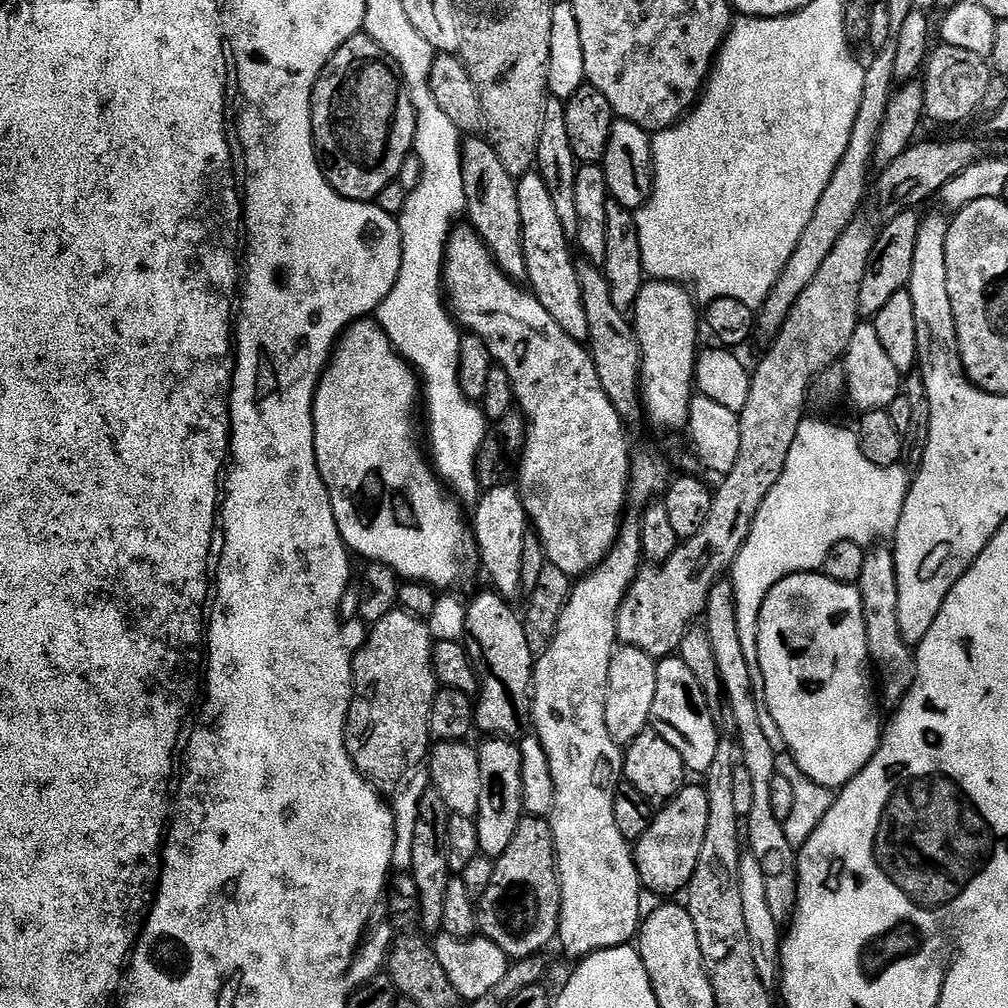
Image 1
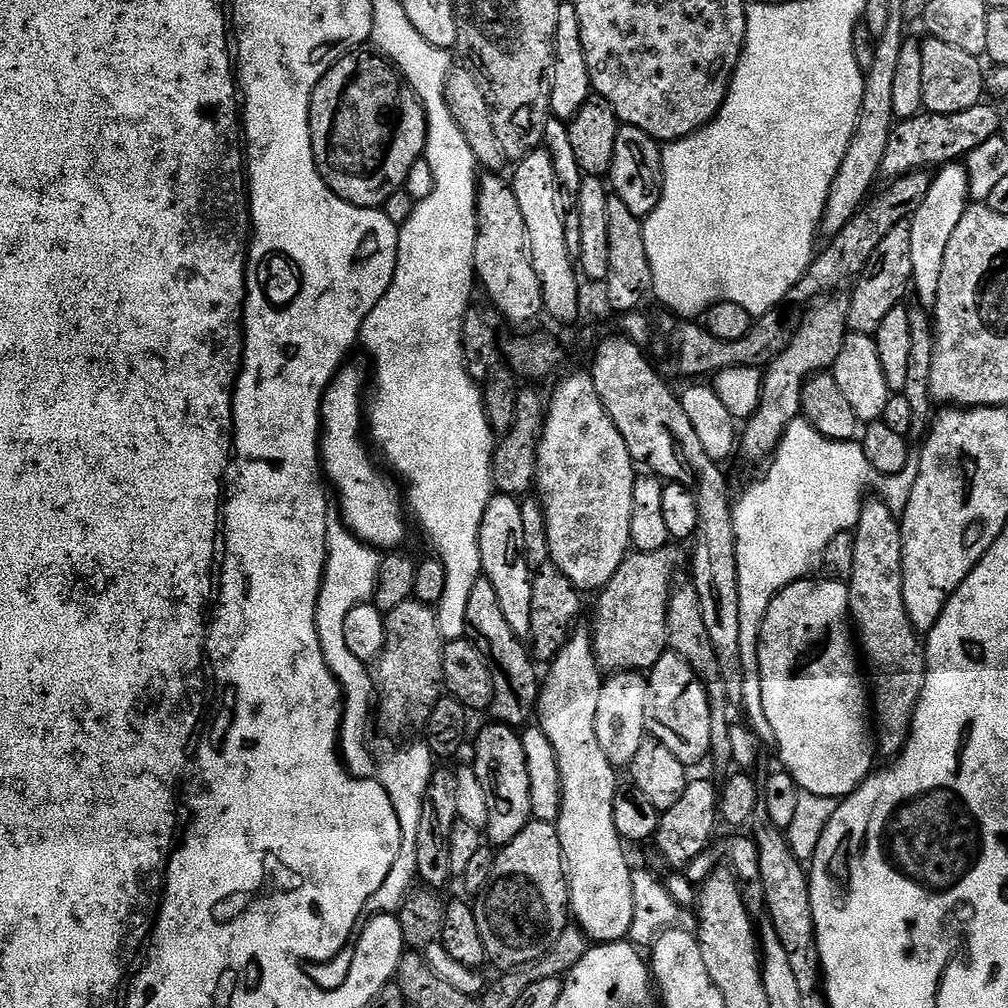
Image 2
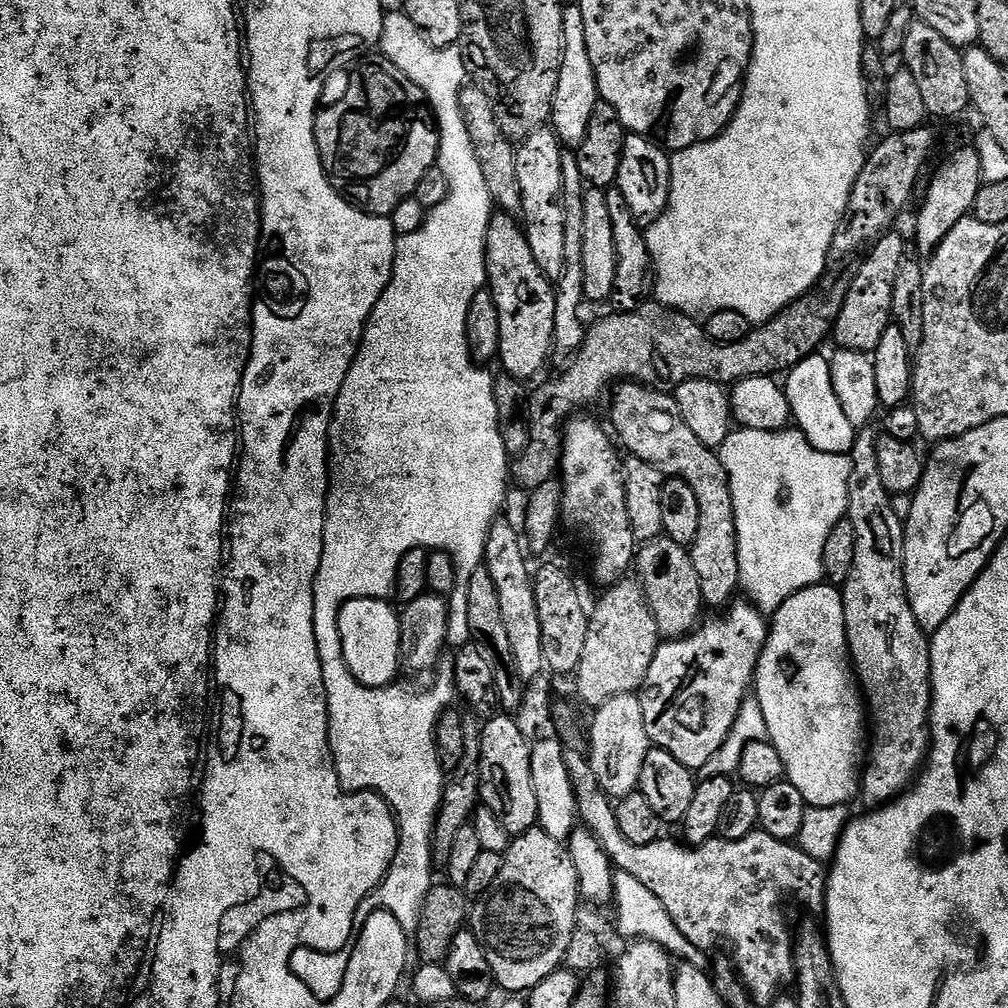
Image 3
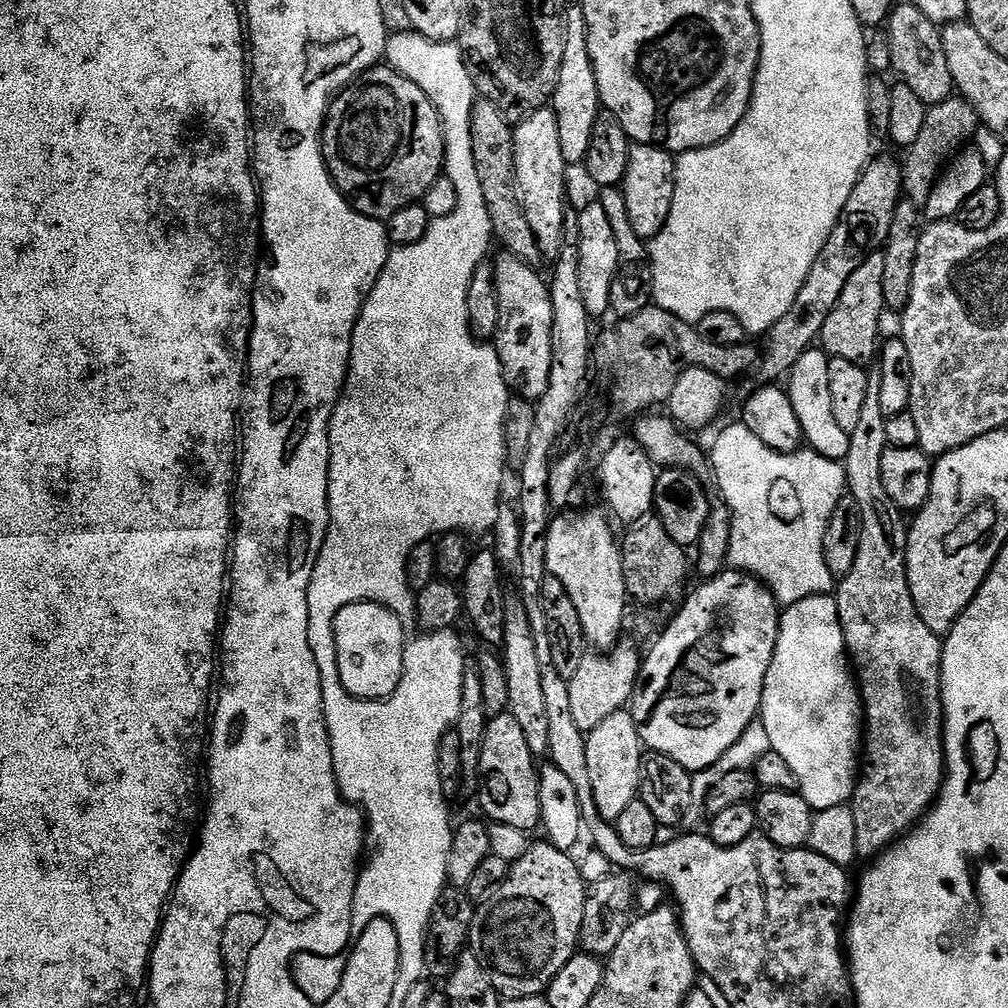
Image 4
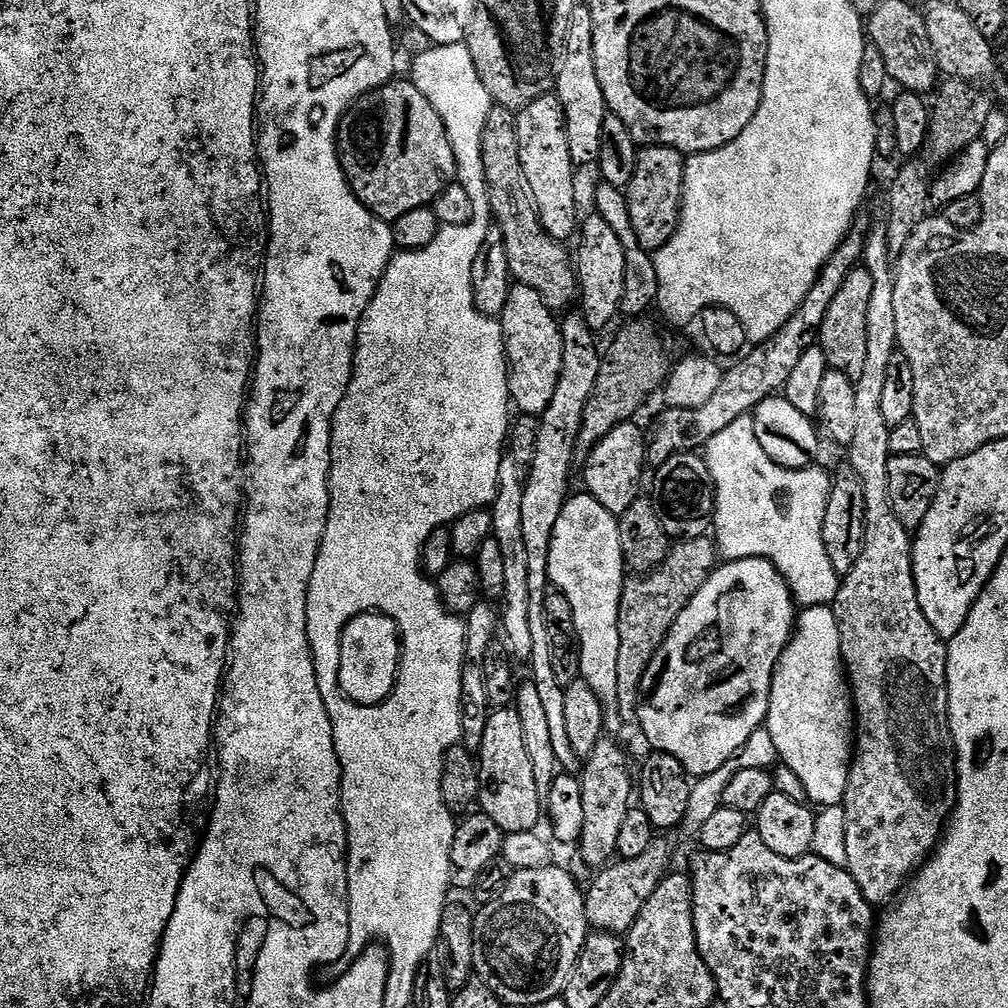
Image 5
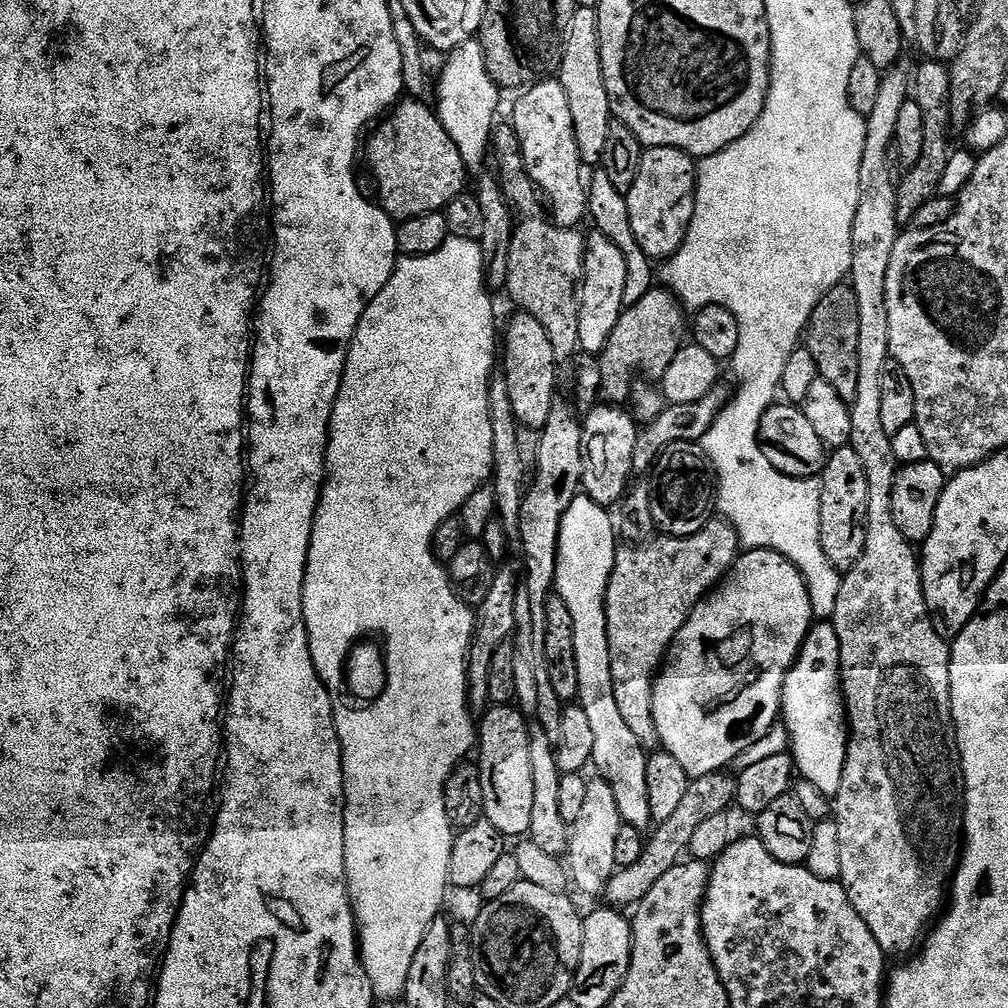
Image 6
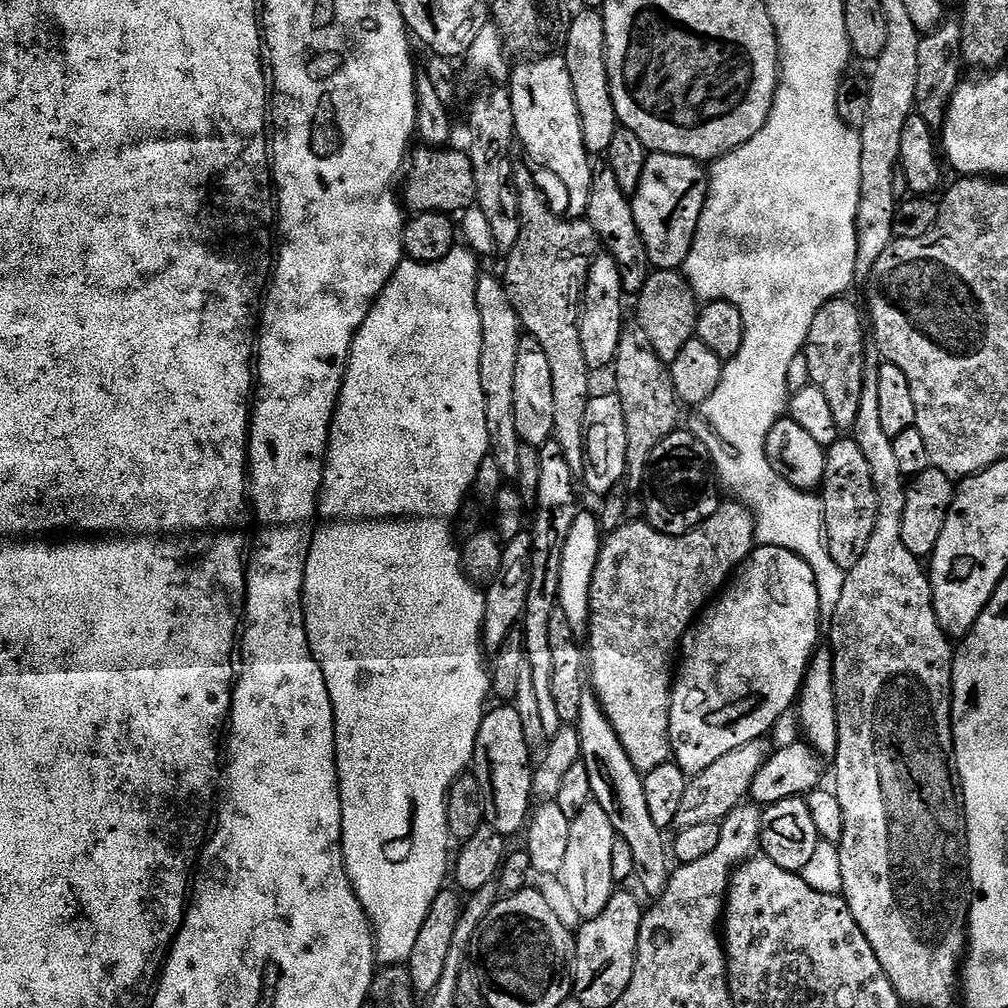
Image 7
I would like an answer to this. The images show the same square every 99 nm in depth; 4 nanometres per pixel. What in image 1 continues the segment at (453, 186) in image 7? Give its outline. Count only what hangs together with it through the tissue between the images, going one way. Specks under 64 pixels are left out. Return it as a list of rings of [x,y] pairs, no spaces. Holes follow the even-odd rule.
[[[363,30],[357,32],[355,36],[351,36],[332,55],[330,62],[316,80],[315,86],[312,87],[312,143],[315,144],[319,159],[322,161],[324,176],[328,180],[328,185],[342,198],[372,202],[375,201],[378,194],[382,194],[382,190],[386,190],[386,186],[390,186],[390,182],[400,179],[402,162],[406,162],[406,158],[413,155],[416,143],[416,111],[406,103],[405,92],[404,75],[396,59],[390,54],[386,54],[386,50],[382,46],[378,46],[378,42],[374,42],[374,38],[370,38]]]

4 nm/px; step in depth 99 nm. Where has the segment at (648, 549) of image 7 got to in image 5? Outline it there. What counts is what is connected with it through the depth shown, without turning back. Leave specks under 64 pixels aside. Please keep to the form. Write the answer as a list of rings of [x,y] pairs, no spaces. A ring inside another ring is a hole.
[[[702,535],[693,540],[681,539],[673,543],[668,549],[667,558],[659,566],[651,572],[625,579],[618,614],[618,706],[620,719],[625,725],[636,724],[640,683],[646,674],[646,666],[650,666],[678,614],[686,610],[686,602],[690,602],[690,598],[702,590],[706,578],[710,578],[717,567],[717,545],[707,535]]]

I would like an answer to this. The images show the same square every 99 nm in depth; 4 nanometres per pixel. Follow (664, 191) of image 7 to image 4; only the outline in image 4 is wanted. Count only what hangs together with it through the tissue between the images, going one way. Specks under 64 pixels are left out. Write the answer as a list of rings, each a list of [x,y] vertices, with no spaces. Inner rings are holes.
[[[633,144],[622,191],[626,198],[626,214],[630,214],[630,226],[634,226],[634,234],[638,234],[638,238],[651,242],[662,226],[666,226],[666,218],[670,218],[670,206],[674,202],[675,185],[676,156],[673,153],[654,144]]]

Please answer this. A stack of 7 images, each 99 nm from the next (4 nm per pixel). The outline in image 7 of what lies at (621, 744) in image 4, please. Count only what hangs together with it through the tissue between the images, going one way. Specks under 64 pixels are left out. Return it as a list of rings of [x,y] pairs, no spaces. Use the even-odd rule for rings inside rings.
[[[588,803],[582,814],[578,814],[578,818],[572,820],[570,843],[566,846],[566,866],[562,866],[559,879],[564,881],[570,899],[584,920],[602,914],[602,910],[606,910],[606,902],[610,902],[614,881],[608,860],[614,851],[617,838],[614,826],[610,822],[610,814],[606,814],[606,810],[602,810],[600,804]]]

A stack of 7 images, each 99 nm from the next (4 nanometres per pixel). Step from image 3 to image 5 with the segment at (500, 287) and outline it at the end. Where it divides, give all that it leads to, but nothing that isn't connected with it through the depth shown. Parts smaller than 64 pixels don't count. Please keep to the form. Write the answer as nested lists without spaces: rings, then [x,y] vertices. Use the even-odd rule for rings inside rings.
[[[513,283],[506,310],[499,316],[504,327],[504,353],[508,355],[508,394],[517,413],[541,417],[554,398],[562,374],[562,334],[557,313],[546,306],[538,290]]]

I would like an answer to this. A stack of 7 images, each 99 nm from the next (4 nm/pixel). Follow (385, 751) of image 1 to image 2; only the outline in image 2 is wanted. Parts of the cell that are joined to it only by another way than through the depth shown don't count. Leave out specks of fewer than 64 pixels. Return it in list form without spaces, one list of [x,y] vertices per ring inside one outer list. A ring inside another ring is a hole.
[[[415,598],[387,612],[384,628],[384,649],[374,664],[378,716],[390,731],[408,732],[415,724],[427,725],[434,706],[445,695],[442,654],[446,641],[438,626],[435,607]]]

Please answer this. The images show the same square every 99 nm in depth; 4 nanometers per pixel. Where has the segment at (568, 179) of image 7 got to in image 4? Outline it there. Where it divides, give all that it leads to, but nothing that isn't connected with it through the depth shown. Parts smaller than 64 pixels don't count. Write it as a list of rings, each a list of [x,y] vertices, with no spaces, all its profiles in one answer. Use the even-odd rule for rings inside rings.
[[[551,107],[540,108],[515,125],[512,137],[516,186],[520,190],[524,217],[526,222],[530,222],[530,230],[534,230],[541,257],[552,262],[562,250],[566,211],[564,195],[568,192],[568,184],[564,181],[566,165],[562,158],[562,141],[558,138],[558,118],[553,114]]]

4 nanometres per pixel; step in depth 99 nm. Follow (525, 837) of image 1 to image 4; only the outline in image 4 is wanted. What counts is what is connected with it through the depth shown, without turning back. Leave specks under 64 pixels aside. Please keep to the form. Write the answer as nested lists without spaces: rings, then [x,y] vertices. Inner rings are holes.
[[[547,842],[529,843],[526,854],[522,854],[522,858],[511,861],[508,877],[501,884],[489,892],[486,899],[477,907],[474,914],[474,922],[470,926],[470,934],[468,942],[471,951],[475,952],[476,957],[484,963],[484,969],[492,976],[492,988],[500,992],[504,1000],[526,999],[528,996],[537,996],[547,993],[550,982],[558,974],[558,970],[562,970],[562,966],[566,966],[566,962],[570,962],[570,958],[576,955],[578,945],[580,943],[580,927],[582,926],[582,914],[584,913],[584,897],[586,895],[586,880],[580,877],[580,868],[572,861],[573,857],[567,852],[558,850],[554,845]]]

